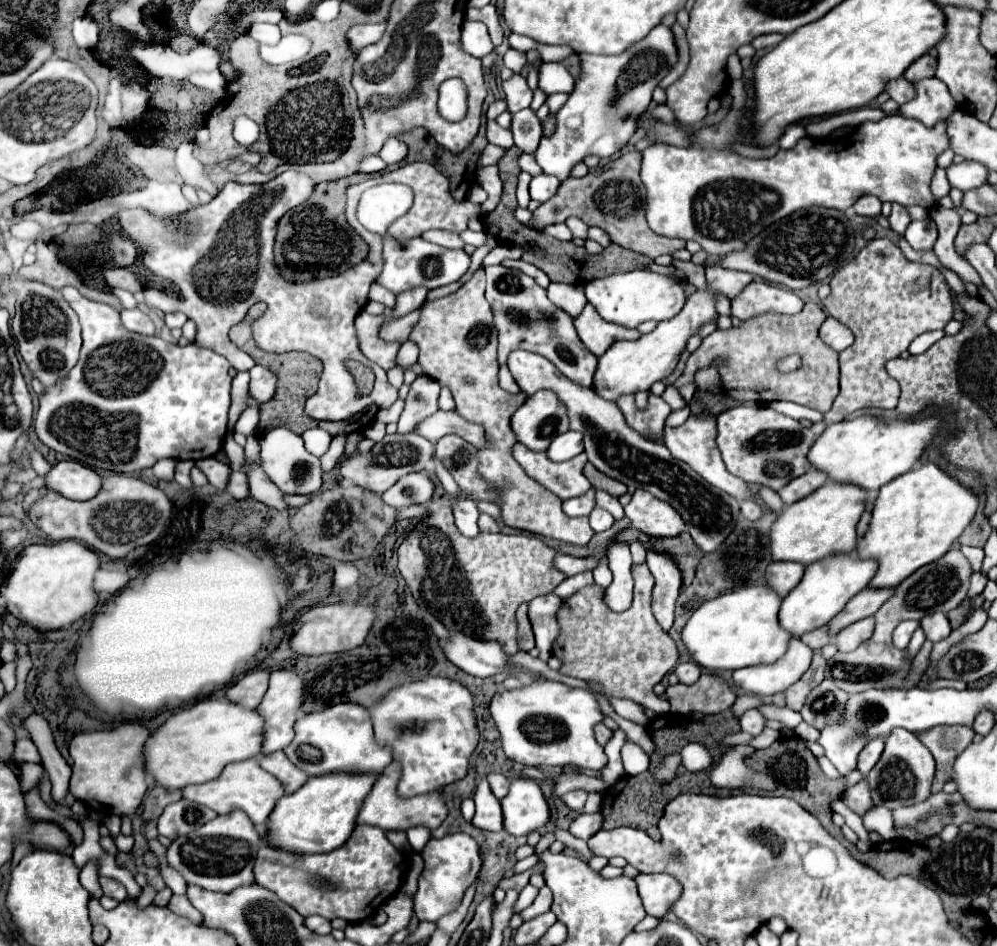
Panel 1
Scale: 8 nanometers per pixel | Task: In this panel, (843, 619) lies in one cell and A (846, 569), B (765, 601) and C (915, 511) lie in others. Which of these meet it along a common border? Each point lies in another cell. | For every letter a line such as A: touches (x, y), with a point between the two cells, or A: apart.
A: touches (845, 604)
B: apart
C: touches (881, 587)

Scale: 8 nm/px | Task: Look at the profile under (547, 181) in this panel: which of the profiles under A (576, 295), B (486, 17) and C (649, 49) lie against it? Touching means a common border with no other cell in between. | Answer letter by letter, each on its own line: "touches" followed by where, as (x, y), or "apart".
A: apart
B: apart
C: touches (553, 175)

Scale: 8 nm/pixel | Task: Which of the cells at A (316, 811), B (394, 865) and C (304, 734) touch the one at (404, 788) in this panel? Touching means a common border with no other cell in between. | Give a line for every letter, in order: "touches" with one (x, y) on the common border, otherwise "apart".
A: apart
B: apart
C: touches (376, 738)

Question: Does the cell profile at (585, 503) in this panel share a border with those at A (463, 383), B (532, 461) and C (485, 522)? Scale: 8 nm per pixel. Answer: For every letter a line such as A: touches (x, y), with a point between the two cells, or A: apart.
A: touches (568, 514)
B: touches (579, 495)
C: apart

